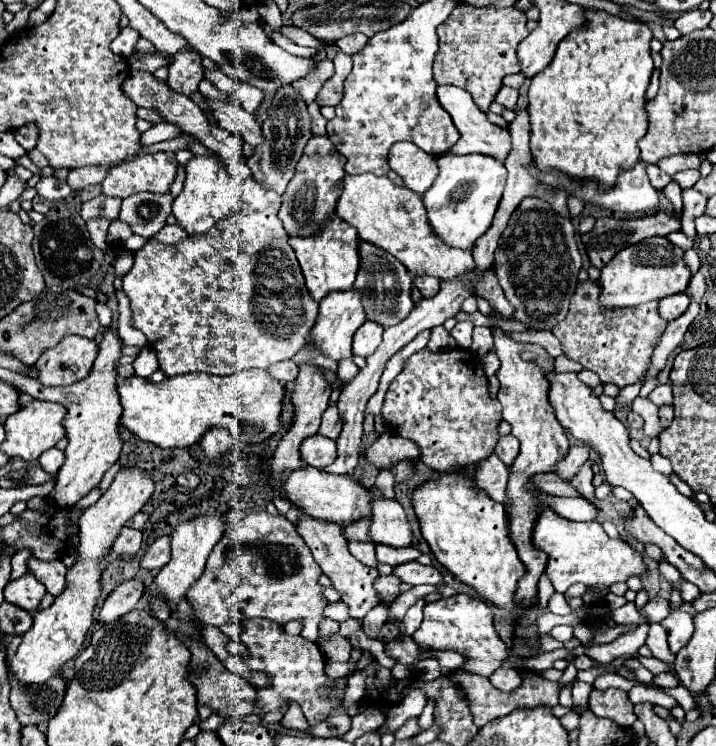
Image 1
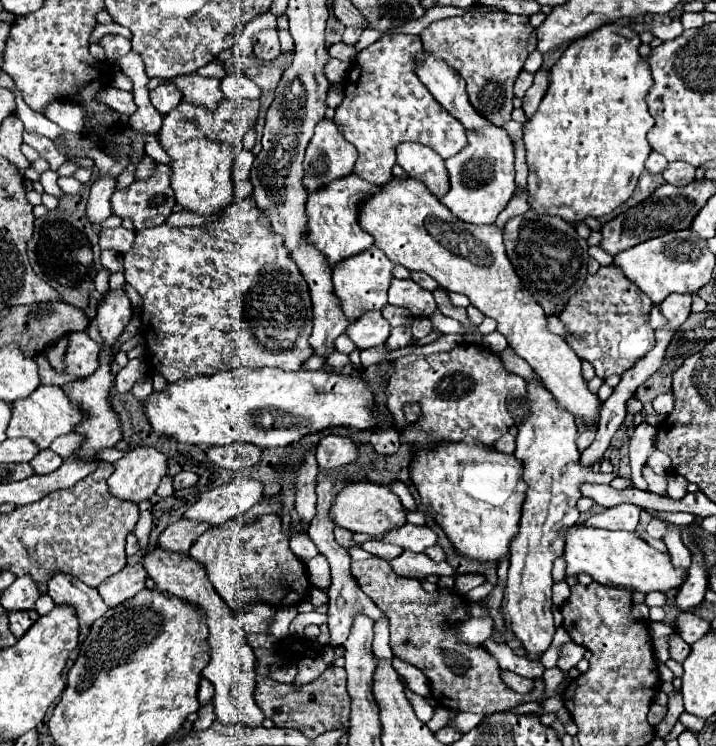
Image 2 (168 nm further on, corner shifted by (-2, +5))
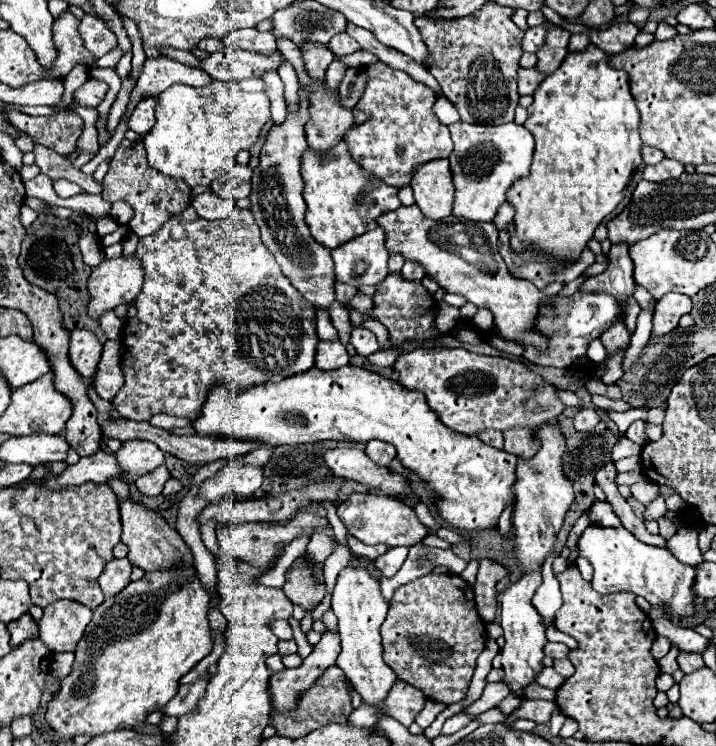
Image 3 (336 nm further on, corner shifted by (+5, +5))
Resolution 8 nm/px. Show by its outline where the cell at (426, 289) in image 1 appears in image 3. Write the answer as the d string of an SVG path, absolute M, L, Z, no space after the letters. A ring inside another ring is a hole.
M406 262L404 268L402 268L402 276L408 278L408 280L416 280L416 282L420 282L424 274L426 274L426 270L424 270L420 264L416 264L416 262Z

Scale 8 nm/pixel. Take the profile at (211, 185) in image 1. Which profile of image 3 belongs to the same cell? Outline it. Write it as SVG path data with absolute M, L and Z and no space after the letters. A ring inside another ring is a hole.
M212 80L206 86L186 86L186 84L174 84L166 88L158 96L156 104L156 124L154 128L144 136L144 148L148 152L148 164L154 166L158 172L182 178L190 188L194 186L210 186L216 178L230 172L230 168L236 164L236 156L242 148L250 148L256 144L260 130L270 120L270 100L264 92L252 94L244 92L238 82L222 82Z

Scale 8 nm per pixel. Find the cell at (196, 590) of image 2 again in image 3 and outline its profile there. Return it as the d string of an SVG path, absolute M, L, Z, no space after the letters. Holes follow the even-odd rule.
M132 498L120 500L120 520L122 520L122 542L128 546L128 560L134 566L140 566L144 572L160 570L160 568L172 568L176 564L192 562L192 554L180 534L154 510L146 508L140 502L134 502Z

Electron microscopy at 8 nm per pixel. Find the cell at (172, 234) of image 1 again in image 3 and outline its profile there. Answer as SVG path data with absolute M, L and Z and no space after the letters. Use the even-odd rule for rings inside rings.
M204 192L198 194L192 200L192 208L196 208L196 212L206 218L206 220L220 220L220 218L228 218L230 212L234 210L236 200L234 198L222 198L214 192Z

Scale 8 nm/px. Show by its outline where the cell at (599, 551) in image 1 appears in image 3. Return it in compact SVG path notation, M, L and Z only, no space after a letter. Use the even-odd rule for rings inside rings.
M588 526L580 540L580 556L588 558L594 566L592 586L600 594L614 592L632 592L650 602L650 606L666 606L666 614L650 614L652 620L658 618L682 618L694 616L694 598L692 592L696 570L692 566L682 564L672 552L656 546L648 546L632 536L624 526L620 528L604 528L604 526Z

